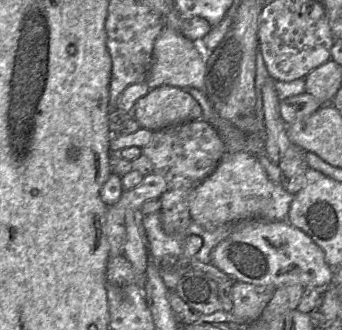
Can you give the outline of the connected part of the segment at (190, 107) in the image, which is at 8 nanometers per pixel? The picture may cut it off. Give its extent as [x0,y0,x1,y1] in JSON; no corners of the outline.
[132,86,202,132]

